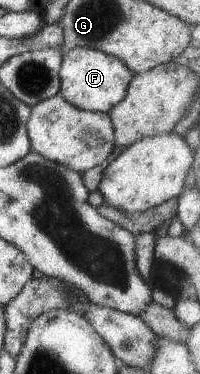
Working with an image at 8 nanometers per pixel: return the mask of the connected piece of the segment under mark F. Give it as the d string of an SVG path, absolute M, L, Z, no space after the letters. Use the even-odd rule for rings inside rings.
M72 48L62 54L59 66L59 94L72 106L90 112L107 113L126 94L133 73L110 54L92 48Z

